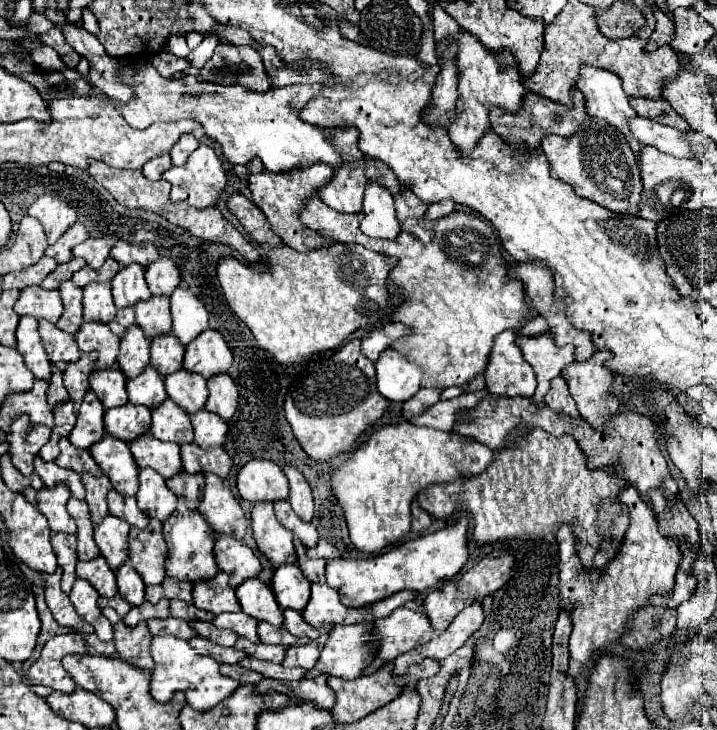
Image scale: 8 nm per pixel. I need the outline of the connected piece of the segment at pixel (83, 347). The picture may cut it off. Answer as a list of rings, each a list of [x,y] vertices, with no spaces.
[[[84,322],[80,332],[74,336],[80,352],[98,352],[96,368],[108,368],[116,364],[116,354],[120,346],[120,338],[112,334],[108,324],[100,322]]]

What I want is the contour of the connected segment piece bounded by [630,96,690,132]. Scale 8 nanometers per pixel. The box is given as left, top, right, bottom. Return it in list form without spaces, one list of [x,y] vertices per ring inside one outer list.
[[[630,96],[630,106],[636,110],[638,116],[644,116],[644,118],[652,118],[656,122],[662,122],[662,124],[668,124],[680,132],[688,132],[690,126],[688,122],[678,116],[676,110],[670,108],[670,104],[664,100],[664,98],[634,98]]]

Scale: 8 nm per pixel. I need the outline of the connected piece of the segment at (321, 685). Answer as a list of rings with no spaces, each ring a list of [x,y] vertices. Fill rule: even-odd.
[[[320,674],[312,680],[304,678],[300,682],[282,682],[282,680],[264,678],[260,684],[254,686],[254,690],[258,694],[282,692],[290,698],[300,698],[300,700],[306,700],[306,702],[314,702],[318,708],[330,710],[334,706],[334,694],[332,694],[332,688],[326,684],[326,680],[328,680],[328,676],[324,676],[324,674]]]

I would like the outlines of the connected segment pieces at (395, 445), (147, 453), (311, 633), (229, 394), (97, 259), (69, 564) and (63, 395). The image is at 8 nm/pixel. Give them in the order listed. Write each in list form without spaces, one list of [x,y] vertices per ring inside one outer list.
[[[410,422],[388,424],[374,430],[348,460],[332,472],[332,494],[336,496],[352,544],[362,552],[380,552],[398,542],[410,530],[410,504],[418,490],[430,484],[452,482],[480,474],[494,460],[494,452],[454,432],[420,428]]]
[[[144,434],[130,442],[130,450],[140,468],[154,468],[166,480],[182,472],[180,446],[174,442],[160,442],[152,434]]]
[[[284,610],[284,626],[292,636],[308,636],[308,638],[318,638],[320,630],[312,628],[300,612],[296,610]]]
[[[228,374],[214,376],[208,380],[208,390],[210,390],[210,396],[206,402],[206,410],[216,412],[222,420],[230,422],[240,400],[234,380]]]
[[[88,238],[82,244],[78,244],[72,250],[72,254],[76,258],[84,258],[86,264],[96,270],[106,262],[114,244],[116,244],[116,238]]]
[[[54,534],[52,546],[58,558],[58,566],[64,570],[62,574],[62,590],[70,594],[72,584],[76,580],[76,536],[74,534]]]
[[[52,366],[52,378],[50,378],[50,388],[48,388],[48,404],[54,410],[56,404],[62,404],[64,400],[68,400],[68,392],[66,392],[64,382],[62,382],[62,372],[56,366]]]

